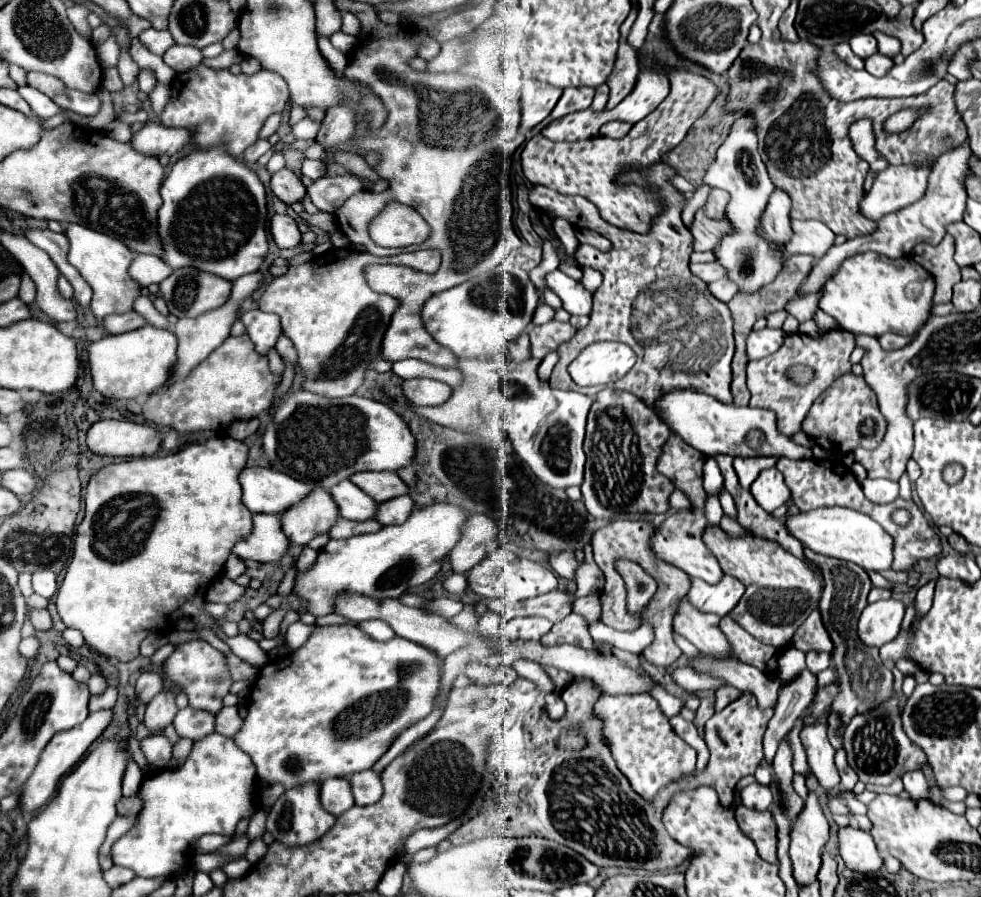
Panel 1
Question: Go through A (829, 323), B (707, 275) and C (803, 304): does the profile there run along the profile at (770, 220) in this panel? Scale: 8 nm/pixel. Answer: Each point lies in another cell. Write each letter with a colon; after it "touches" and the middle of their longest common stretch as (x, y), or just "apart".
A: apart
B: apart
C: apart

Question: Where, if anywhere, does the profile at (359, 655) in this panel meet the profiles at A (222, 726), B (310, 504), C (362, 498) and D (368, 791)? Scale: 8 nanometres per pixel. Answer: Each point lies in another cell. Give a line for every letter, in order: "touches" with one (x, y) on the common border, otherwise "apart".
A: touches (238, 729)
B: apart
C: apart
D: touches (360, 771)

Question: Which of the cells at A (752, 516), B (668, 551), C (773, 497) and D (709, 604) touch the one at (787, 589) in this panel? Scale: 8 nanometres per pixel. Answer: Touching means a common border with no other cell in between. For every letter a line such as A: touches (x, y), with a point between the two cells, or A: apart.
A: touches (775, 540)
B: touches (711, 551)
C: apart
D: touches (743, 592)

